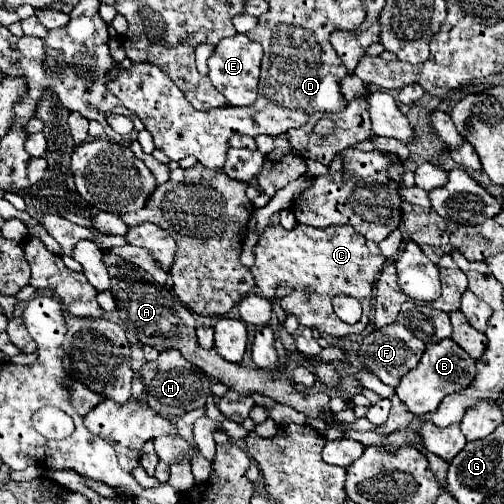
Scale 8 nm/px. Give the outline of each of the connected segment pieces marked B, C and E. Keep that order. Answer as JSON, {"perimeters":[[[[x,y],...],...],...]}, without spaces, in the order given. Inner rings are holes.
{"perimeters":[[[[442,339],[440,343],[426,345],[426,351],[418,367],[408,371],[396,385],[396,395],[414,415],[424,415],[436,411],[446,395],[466,389],[474,381],[474,377],[476,377],[476,361],[452,339]]],[[[274,223],[274,225],[268,225],[262,231],[254,253],[256,253],[256,261],[250,267],[250,271],[254,275],[258,289],[262,291],[262,295],[266,299],[276,299],[276,285],[280,281],[288,281],[288,283],[294,285],[294,293],[282,297],[280,307],[284,309],[286,315],[294,315],[300,325],[310,327],[310,329],[318,329],[320,333],[326,333],[326,335],[332,335],[332,337],[362,333],[366,329],[368,315],[370,315],[372,289],[374,289],[376,279],[378,279],[378,271],[386,263],[386,257],[384,255],[372,255],[366,247],[366,239],[362,239],[362,235],[358,235],[352,227],[334,225],[334,227],[326,227],[326,229],[316,229],[316,227],[310,227],[310,225],[296,225],[292,231],[286,231],[282,225]],[[340,293],[352,295],[362,303],[362,319],[356,325],[348,325],[348,323],[344,323],[336,317],[336,313],[332,309],[332,299]]],[[[234,35],[228,39],[222,39],[216,45],[216,51],[208,59],[210,67],[210,81],[214,87],[228,99],[228,105],[250,105],[256,101],[258,95],[258,75],[260,75],[260,61],[262,61],[262,47],[254,41],[250,41],[246,35]]]]}

